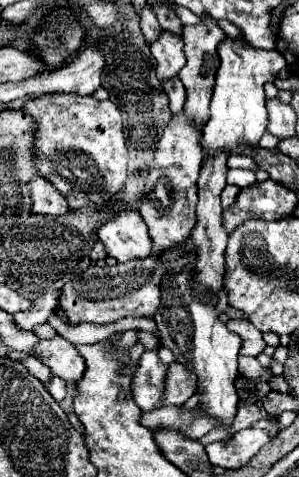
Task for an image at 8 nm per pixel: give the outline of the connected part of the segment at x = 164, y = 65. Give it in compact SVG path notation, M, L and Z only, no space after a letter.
M164 32L154 44L150 44L150 52L156 58L156 76L160 78L160 82L176 78L186 64L182 44L182 38L170 32Z

